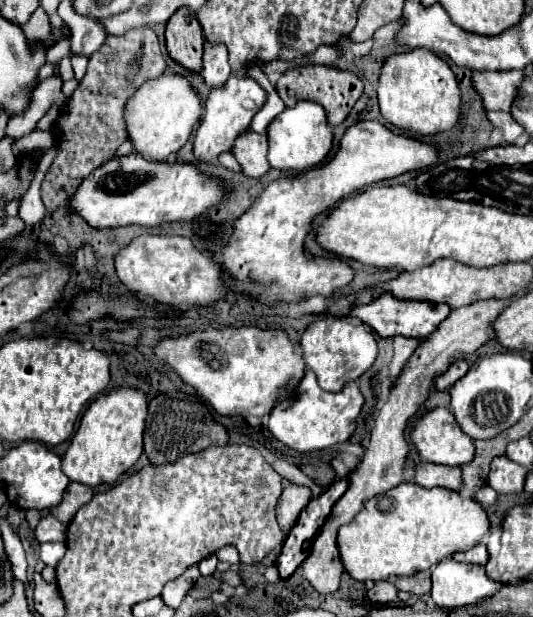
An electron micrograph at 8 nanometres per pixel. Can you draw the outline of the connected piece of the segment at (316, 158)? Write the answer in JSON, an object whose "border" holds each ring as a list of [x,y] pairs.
{"border":[[[299,101],[295,107],[287,107],[281,111],[267,127],[267,139],[269,139],[269,163],[275,169],[311,169],[319,165],[325,155],[331,149],[333,141],[333,129],[327,123],[325,109],[313,101]]]}

